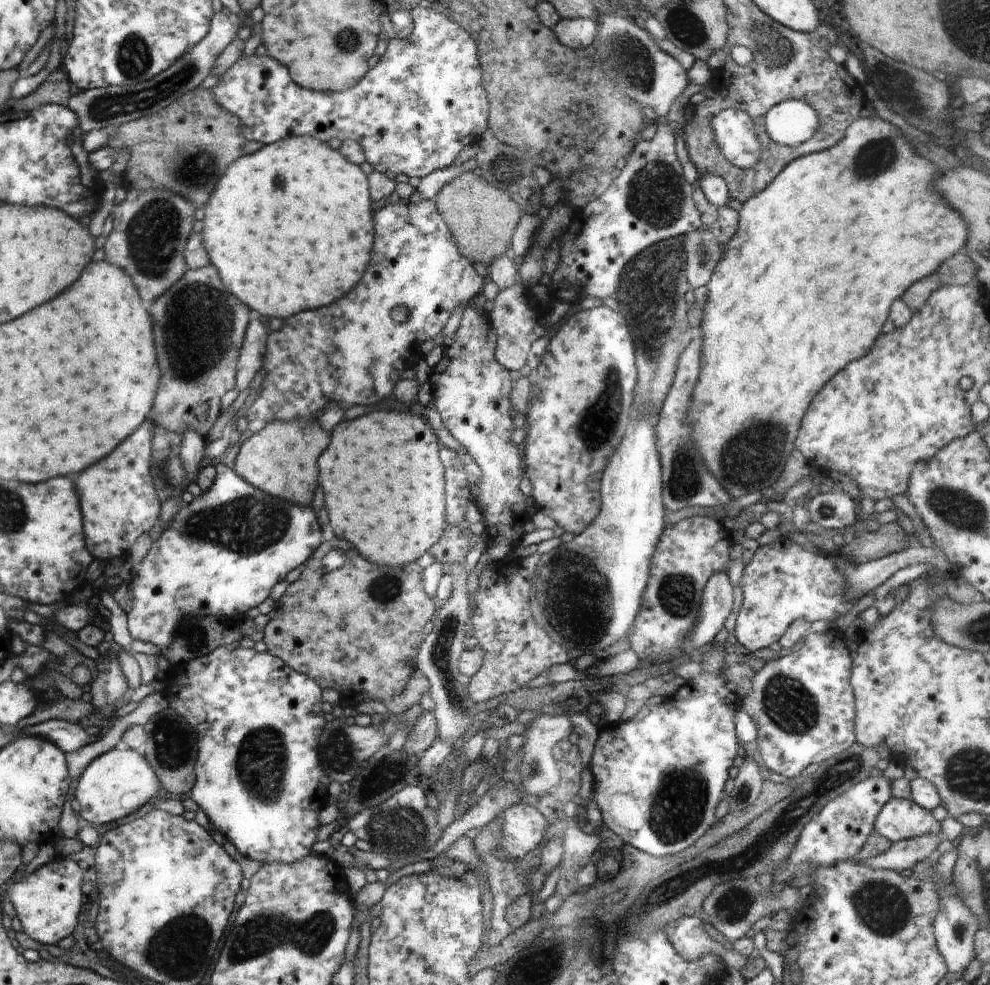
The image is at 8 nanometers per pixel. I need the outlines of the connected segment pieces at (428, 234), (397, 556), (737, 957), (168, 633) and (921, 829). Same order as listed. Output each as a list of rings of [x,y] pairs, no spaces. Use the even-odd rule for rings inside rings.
[[[422,196],[414,200],[414,203],[412,199],[410,201],[409,204],[399,201],[390,203],[373,213],[374,244],[370,264],[362,280],[346,296],[330,306],[293,314],[283,319],[282,328],[278,330],[280,332],[272,331],[268,356],[264,366],[262,364],[262,371],[266,374],[260,385],[259,396],[246,413],[250,432],[256,434],[277,420],[319,421],[328,404],[337,404],[346,411],[348,406],[377,404],[392,396],[394,385],[401,379],[400,374],[410,368],[410,362],[413,366],[420,359],[420,344],[440,333],[456,306],[466,306],[483,290],[487,279],[478,275],[473,264],[461,255],[457,241],[440,216],[434,201]],[[397,306],[408,309],[406,322],[396,322],[391,318],[390,311]]]
[[[383,409],[364,414],[356,420],[342,420],[332,432],[330,446],[318,460],[324,492],[346,496],[346,500],[338,502],[338,516],[330,516],[334,534],[346,538],[366,560],[380,566],[405,566],[418,560],[440,540],[447,527],[445,470],[438,456],[439,439],[434,436],[436,431],[432,430],[428,420],[424,420],[408,412]]]
[[[682,916],[682,918],[678,920],[676,926],[674,926],[672,930],[668,931],[668,937],[674,947],[674,950],[678,953],[678,956],[681,956],[682,960],[690,960],[690,962],[692,962],[692,960],[700,960],[702,956],[710,956],[710,954],[712,954],[712,956],[720,956],[720,958],[726,962],[726,967],[731,966],[741,969],[744,964],[751,962],[757,955],[756,952],[755,955],[748,958],[740,954],[734,948],[728,948],[728,946],[717,942],[708,936],[706,930],[704,930],[704,924],[699,917]]]
[[[219,461],[214,462],[216,469],[216,478],[212,486],[203,492],[202,496],[192,499],[192,502],[188,504],[184,503],[184,506],[180,508],[180,512],[174,516],[174,520],[164,528],[164,532],[151,544],[151,548],[148,554],[144,556],[144,559],[139,563],[139,566],[135,567],[135,575],[131,584],[132,590],[132,610],[127,613],[128,618],[128,630],[130,636],[132,636],[134,642],[142,640],[142,642],[154,644],[162,650],[167,649],[170,646],[170,642],[174,640],[174,636],[179,634],[179,622],[184,619],[194,618],[194,616],[215,616],[221,621],[227,620],[241,620],[247,617],[247,611],[251,608],[256,608],[266,598],[270,596],[272,588],[278,584],[281,580],[284,580],[291,570],[294,570],[300,564],[304,564],[309,558],[312,552],[318,548],[318,545],[322,542],[322,532],[318,528],[318,522],[316,522],[316,514],[312,510],[312,506],[296,506],[296,504],[290,504],[286,500],[278,500],[266,492],[260,492],[256,490],[254,486],[250,486],[248,482],[242,480],[241,476],[238,476],[234,469],[230,469],[228,465],[224,465]]]
[[[890,797],[876,817],[873,828],[873,832],[878,832],[892,843],[941,832],[940,822],[931,811],[918,806],[911,798]]]

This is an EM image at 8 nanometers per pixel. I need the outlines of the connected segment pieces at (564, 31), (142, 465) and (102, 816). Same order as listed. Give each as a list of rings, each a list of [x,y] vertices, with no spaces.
[[[582,17],[560,19],[553,31],[558,40],[571,49],[583,49],[592,45],[596,38],[596,20]]]
[[[146,420],[146,424],[142,424],[142,428],[138,428],[138,432],[114,452],[114,456],[106,456],[102,464],[94,464],[90,472],[82,472],[76,480],[80,510],[84,516],[86,548],[94,559],[103,563],[124,557],[136,538],[157,523],[160,502],[150,476],[153,429],[154,422]]]
[[[117,747],[95,758],[86,766],[81,772],[74,794],[80,802],[79,812],[86,822],[106,826],[164,794],[158,776],[142,755],[136,750]]]

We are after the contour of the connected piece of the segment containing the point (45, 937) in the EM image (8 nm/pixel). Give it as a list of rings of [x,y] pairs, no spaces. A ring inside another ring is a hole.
[[[54,857],[48,864],[14,882],[11,878],[3,887],[6,898],[14,906],[16,916],[22,923],[26,936],[41,945],[57,945],[62,938],[70,936],[78,924],[78,912],[82,906],[82,874],[78,864],[68,857]]]

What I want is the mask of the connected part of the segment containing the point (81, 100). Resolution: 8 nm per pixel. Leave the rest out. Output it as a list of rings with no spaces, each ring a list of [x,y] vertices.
[[[214,13],[210,23],[210,32],[193,47],[190,47],[174,64],[150,80],[130,85],[110,85],[97,89],[87,89],[71,95],[68,108],[73,109],[80,117],[79,126],[87,133],[91,130],[102,130],[107,126],[119,127],[122,123],[135,121],[140,117],[160,112],[172,104],[182,94],[197,88],[210,74],[216,58],[234,40],[240,27],[240,18],[236,14]]]

